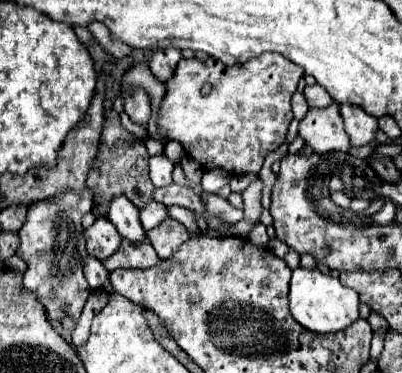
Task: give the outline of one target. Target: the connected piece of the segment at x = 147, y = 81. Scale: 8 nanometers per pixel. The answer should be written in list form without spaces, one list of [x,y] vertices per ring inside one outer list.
[[[141,63],[141,65],[135,65],[131,71],[125,73],[125,77],[122,79],[122,87],[143,87],[149,97],[151,97],[151,119],[149,119],[149,137],[167,145],[167,137],[165,135],[157,135],[157,113],[159,113],[159,107],[161,107],[161,101],[163,101],[163,95],[165,95],[165,85],[159,83],[153,73],[149,71],[147,63]]]

